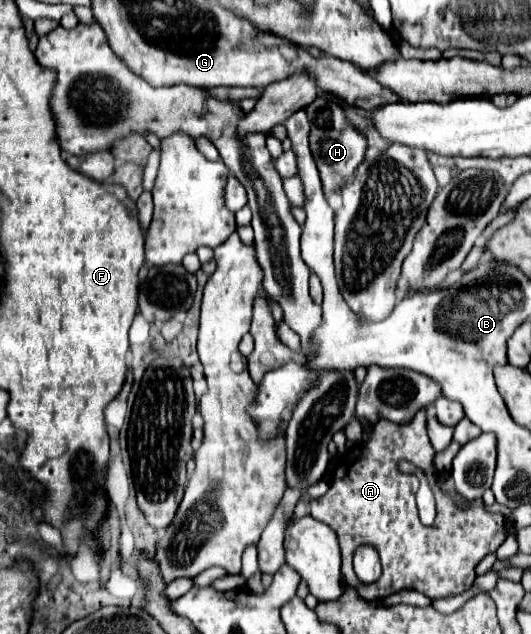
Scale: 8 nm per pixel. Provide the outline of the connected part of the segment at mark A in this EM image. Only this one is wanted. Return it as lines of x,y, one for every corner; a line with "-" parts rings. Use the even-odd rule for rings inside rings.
419,410
407,424
381,420
373,426
369,440
351,446
333,472
331,486
325,496
311,500
311,516
331,526
339,536
343,554
341,574
349,586
355,586
365,600
381,600
393,590
417,590
425,596
443,598
461,594
475,580
477,562
495,552
507,538
507,520
503,514
487,512
483,500
465,500
467,508
455,504
439,486
437,470
433,464
435,450
427,436
425,410
-
405,458
419,466
437,500
437,518
431,526
423,526
417,514
415,492
419,478
401,474
397,462
-
369,544
379,550
383,574
377,582
363,586
353,572
353,548

